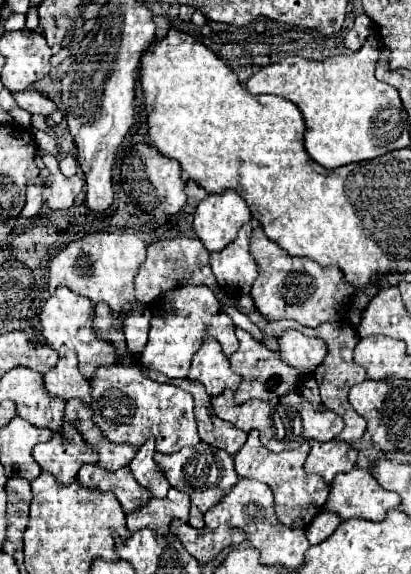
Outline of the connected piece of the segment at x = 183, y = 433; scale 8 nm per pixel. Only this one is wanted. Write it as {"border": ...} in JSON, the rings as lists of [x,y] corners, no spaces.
{"border":[[[115,362],[111,366],[99,366],[91,378],[91,396],[93,420],[111,442],[141,446],[149,436],[155,436],[155,448],[163,454],[177,452],[185,446],[197,446],[201,442],[193,414],[193,396],[179,386],[151,380],[139,364],[125,366]]]}

